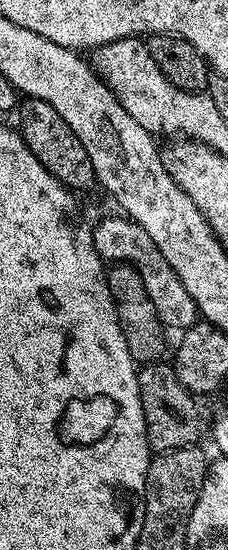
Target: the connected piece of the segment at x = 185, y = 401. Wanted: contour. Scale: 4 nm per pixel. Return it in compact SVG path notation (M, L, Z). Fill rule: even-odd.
M165 360L155 361L153 365L144 365L138 369L140 403L144 407L146 434L150 448L155 454L183 449L189 445L198 445L198 432L202 425L198 422L198 405L195 394L189 393L180 383L173 364Z

